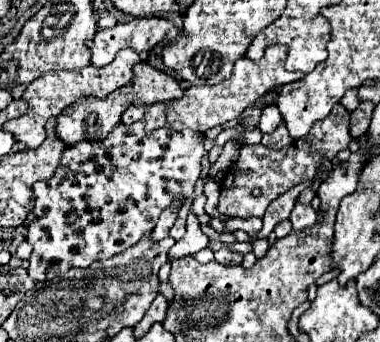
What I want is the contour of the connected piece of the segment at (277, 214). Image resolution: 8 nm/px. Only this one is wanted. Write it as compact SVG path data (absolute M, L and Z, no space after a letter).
M303 181L303 183L295 185L291 191L279 195L279 197L267 207L267 211L265 211L265 215L263 215L263 229L261 229L255 237L267 239L267 235L273 231L273 227L275 227L279 221L289 219L289 213L291 213L293 207L295 207L297 195L299 195L303 189L307 189L309 185L311 185L311 181Z

